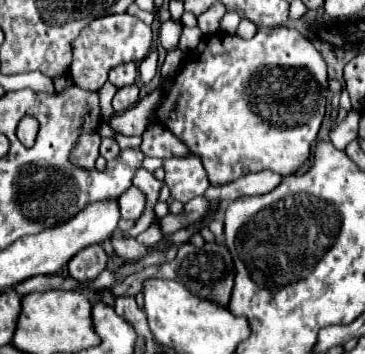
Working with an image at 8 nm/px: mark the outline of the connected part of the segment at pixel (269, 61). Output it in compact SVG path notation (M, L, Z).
M259 29L249 41L237 35L213 33L205 35L173 81L169 93L157 89L133 109L113 115L109 125L123 135L141 135L147 119L153 115L171 133L175 133L193 153L199 153L211 185L231 183L247 173L273 171L281 177L293 175L309 157L311 145L317 141L321 121L327 107L327 67L313 43L295 29Z

